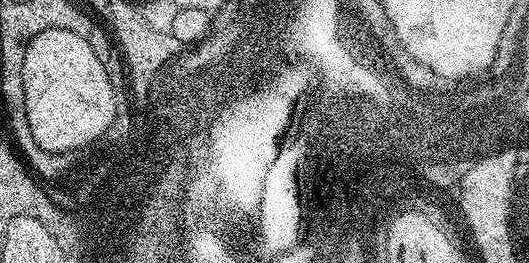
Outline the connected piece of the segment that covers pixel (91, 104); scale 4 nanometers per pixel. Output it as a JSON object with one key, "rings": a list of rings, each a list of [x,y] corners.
{"rings":[[[46,29],[38,33],[23,48],[20,72],[26,89],[26,121],[30,121],[31,132],[42,149],[91,147],[112,131],[118,108],[117,88],[108,78],[105,60],[78,33],[70,29]]]}

